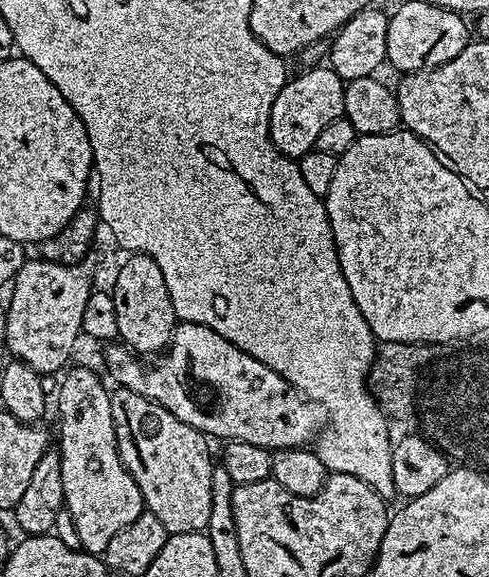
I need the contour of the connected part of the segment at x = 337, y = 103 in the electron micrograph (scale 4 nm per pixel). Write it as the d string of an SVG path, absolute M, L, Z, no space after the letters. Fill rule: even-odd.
M319 64L301 71L299 78L291 77L286 87L276 96L270 117L270 139L286 157L299 159L314 149L316 136L332 120L344 115L344 81L329 65Z

